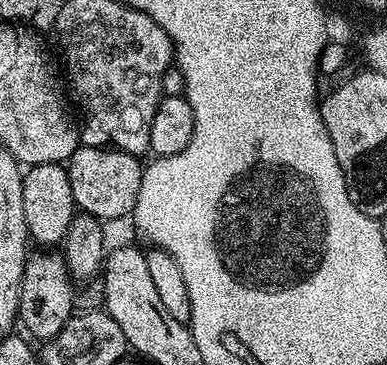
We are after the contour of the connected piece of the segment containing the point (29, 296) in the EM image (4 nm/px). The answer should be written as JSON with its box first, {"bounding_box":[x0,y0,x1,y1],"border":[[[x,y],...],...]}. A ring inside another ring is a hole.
{"bounding_box":[18,251,76,343],"border":[[[38,251],[38,254],[27,256],[24,275],[20,283],[20,303],[18,316],[20,325],[31,338],[39,337],[45,343],[53,339],[68,323],[76,312],[74,306],[75,282],[72,280],[66,259],[58,251]],[[34,336],[34,337],[33,337]]]}

